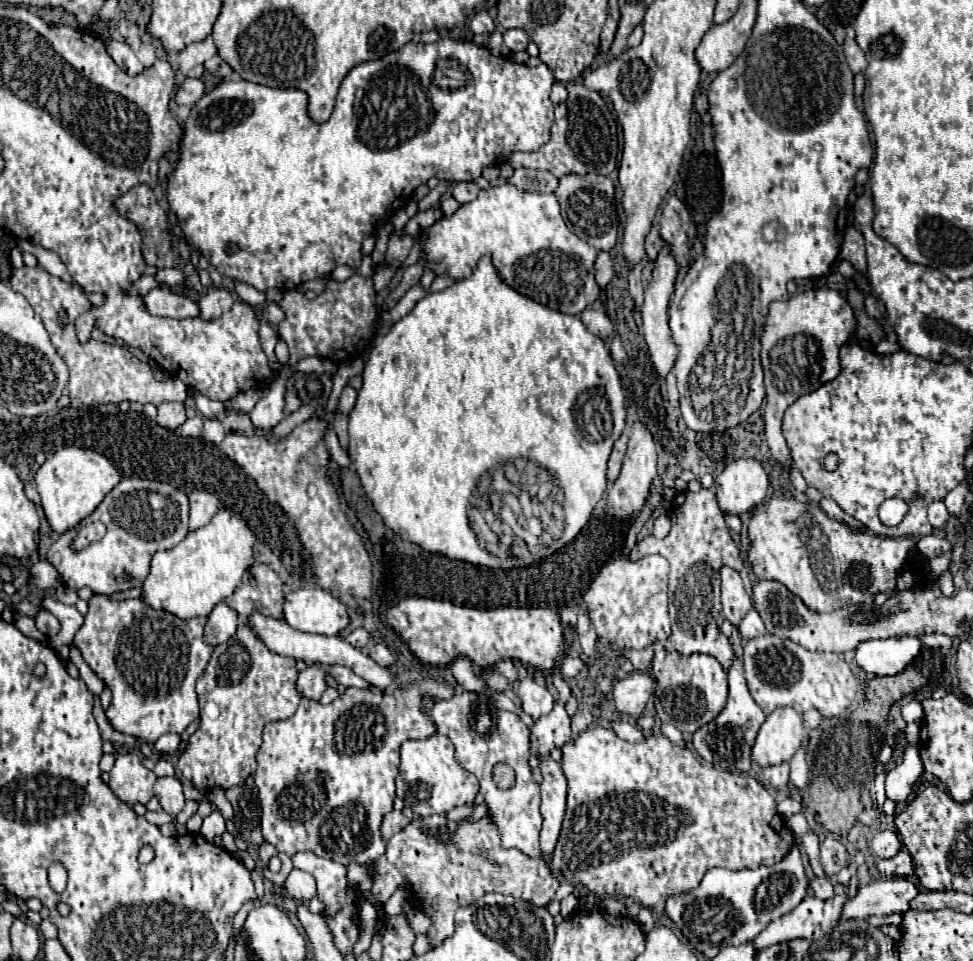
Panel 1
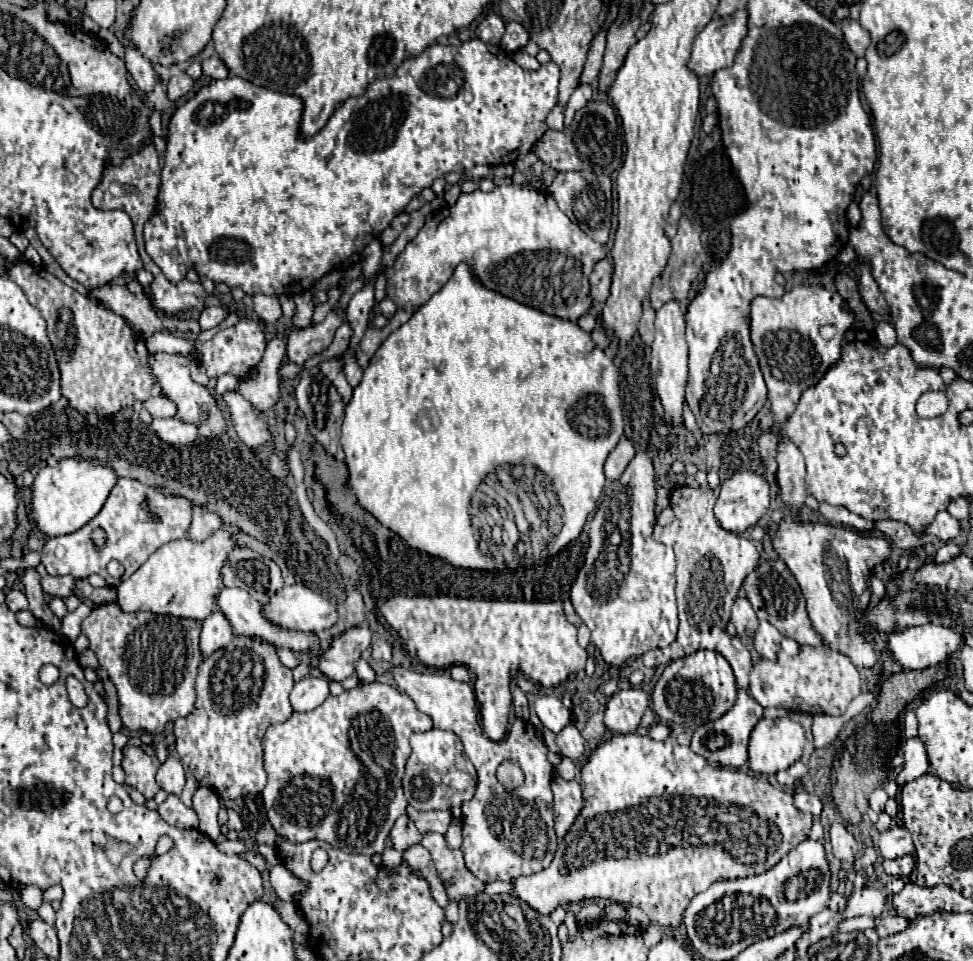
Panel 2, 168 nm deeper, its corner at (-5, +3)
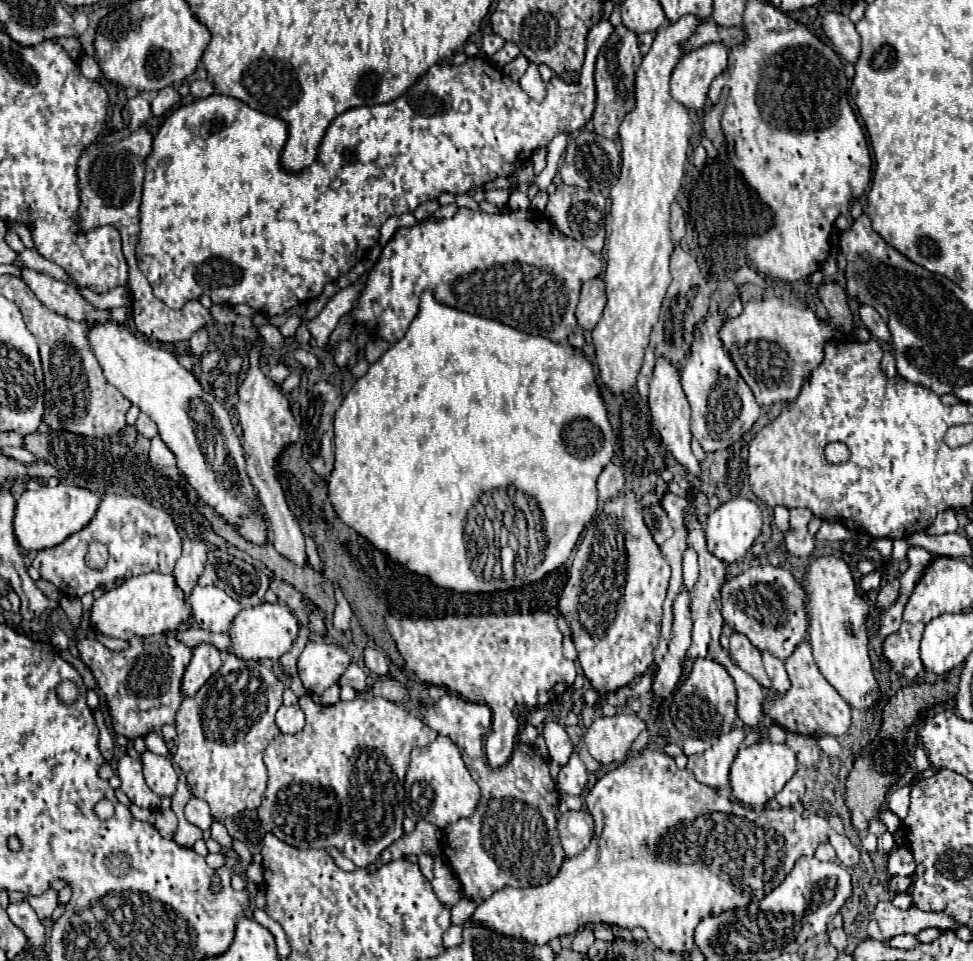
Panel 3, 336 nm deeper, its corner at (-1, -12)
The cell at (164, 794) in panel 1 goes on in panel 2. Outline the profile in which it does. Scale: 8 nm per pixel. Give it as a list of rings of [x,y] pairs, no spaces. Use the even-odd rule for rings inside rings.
[[[169,756],[167,762],[161,764],[161,768],[157,772],[157,784],[167,794],[179,796],[183,792],[183,788],[185,788],[185,770],[183,770],[183,766],[177,758]]]

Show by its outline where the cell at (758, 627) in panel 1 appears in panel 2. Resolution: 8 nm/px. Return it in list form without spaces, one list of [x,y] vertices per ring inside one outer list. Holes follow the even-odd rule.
[[[759,620],[759,626],[753,634],[753,646],[761,656],[767,656],[769,660],[775,660],[775,652],[779,648],[779,640],[783,636],[775,626],[771,626],[767,620]]]

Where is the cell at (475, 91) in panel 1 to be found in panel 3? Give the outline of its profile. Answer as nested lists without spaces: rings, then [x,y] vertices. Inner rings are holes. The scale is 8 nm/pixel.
[[[599,21],[587,35],[587,55],[585,55],[585,63],[583,63],[583,71],[579,73],[579,85],[577,83],[567,83],[559,77],[553,77],[547,83],[547,97],[543,103],[535,103],[521,87],[519,83],[511,81],[507,75],[503,75],[501,71],[497,71],[491,63],[473,57],[467,59],[463,65],[435,65],[427,71],[427,75],[423,79],[419,79],[407,93],[403,93],[401,97],[383,103],[383,105],[373,105],[373,107],[355,107],[349,109],[345,113],[341,113],[327,129],[323,145],[319,149],[319,157],[317,161],[307,167],[301,173],[285,173],[279,159],[281,159],[281,151],[283,145],[287,141],[287,125],[277,119],[277,117],[269,117],[265,113],[259,113],[255,109],[251,109],[249,105],[245,105],[243,101],[235,99],[235,97],[227,97],[221,93],[213,93],[205,99],[197,99],[185,107],[175,109],[161,125],[161,129],[157,131],[157,135],[153,137],[153,151],[147,157],[147,171],[145,171],[145,183],[143,183],[143,201],[141,201],[141,235],[139,235],[139,243],[137,243],[137,265],[141,269],[141,273],[147,277],[147,281],[153,287],[153,295],[157,299],[161,299],[167,307],[171,309],[181,309],[187,301],[191,299],[199,299],[201,295],[207,295],[213,303],[223,303],[223,305],[239,305],[245,303],[253,309],[259,309],[263,315],[271,317],[271,315],[281,315],[285,311],[289,311],[295,305],[301,305],[305,301],[315,299],[317,295],[321,295],[323,287],[335,279],[339,279],[341,275],[347,275],[355,263],[363,261],[365,253],[377,243],[379,239],[379,229],[381,225],[391,217],[391,215],[401,215],[401,213],[413,213],[415,207],[419,207],[421,203],[427,201],[435,201],[441,193],[453,193],[453,195],[461,195],[471,191],[473,187],[483,187],[485,183],[495,181],[499,175],[507,177],[511,173],[515,173],[517,169],[517,161],[521,161],[523,157],[531,157],[533,151],[537,151],[539,147],[547,147],[547,143],[559,135],[559,133],[575,133],[579,129],[583,129],[587,125],[587,121],[593,115],[595,109],[595,79],[593,79],[593,71],[595,71],[595,59],[601,51],[601,47],[607,43],[609,35],[613,33],[613,27],[609,21]],[[205,123],[215,125],[213,133],[203,139],[199,135],[201,127]]]

